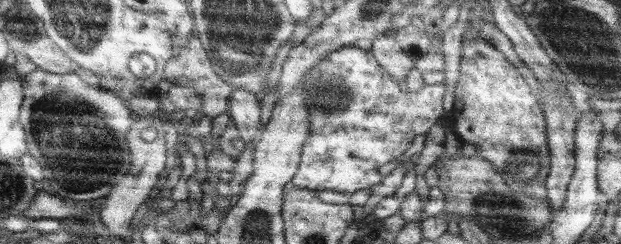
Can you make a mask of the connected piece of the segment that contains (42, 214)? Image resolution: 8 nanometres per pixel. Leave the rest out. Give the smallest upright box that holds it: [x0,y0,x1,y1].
[22,191,77,220]

